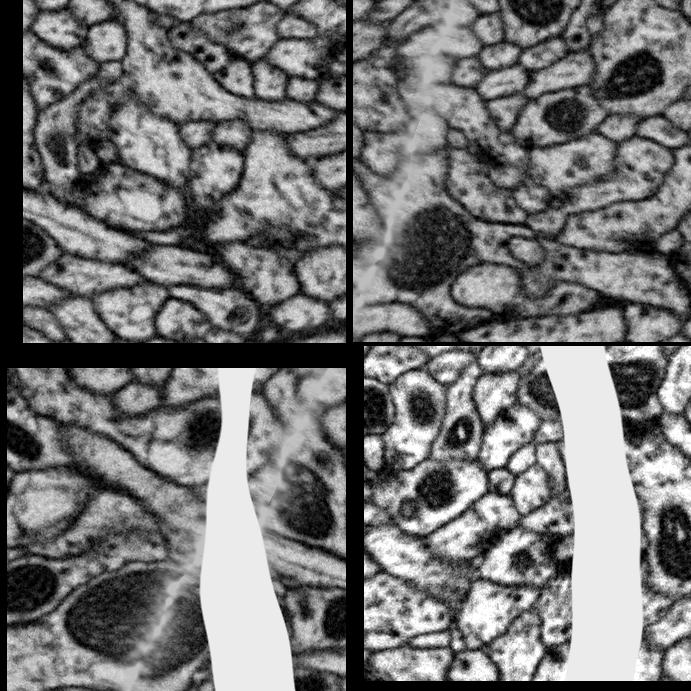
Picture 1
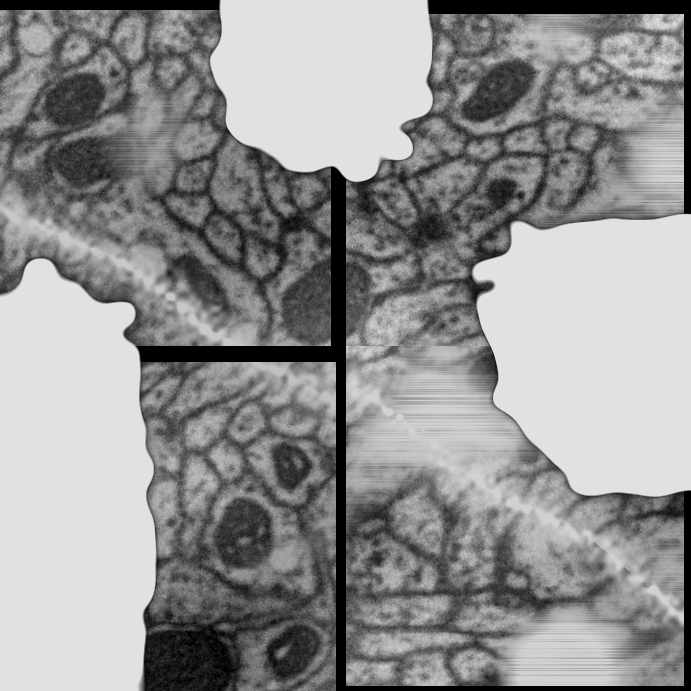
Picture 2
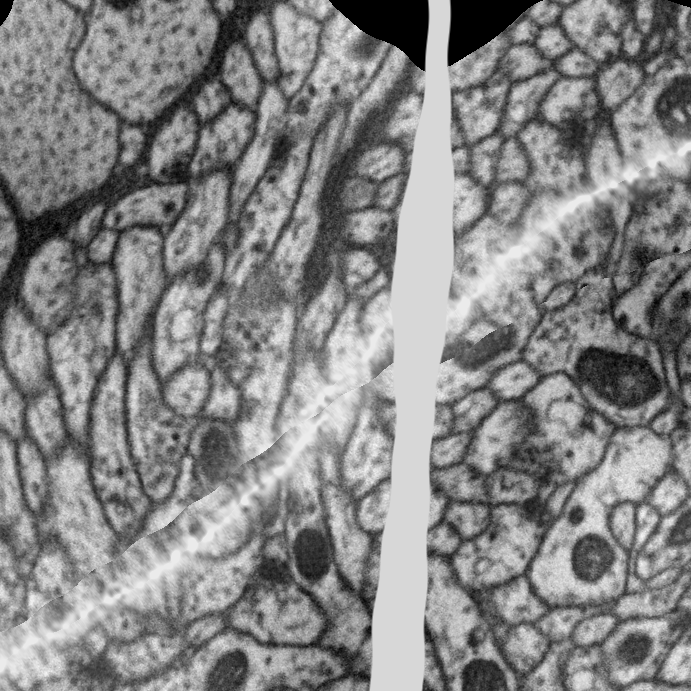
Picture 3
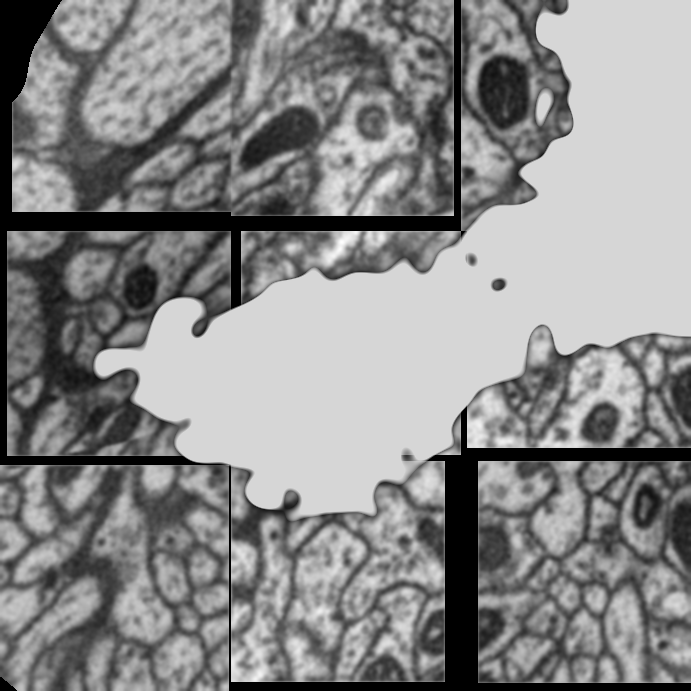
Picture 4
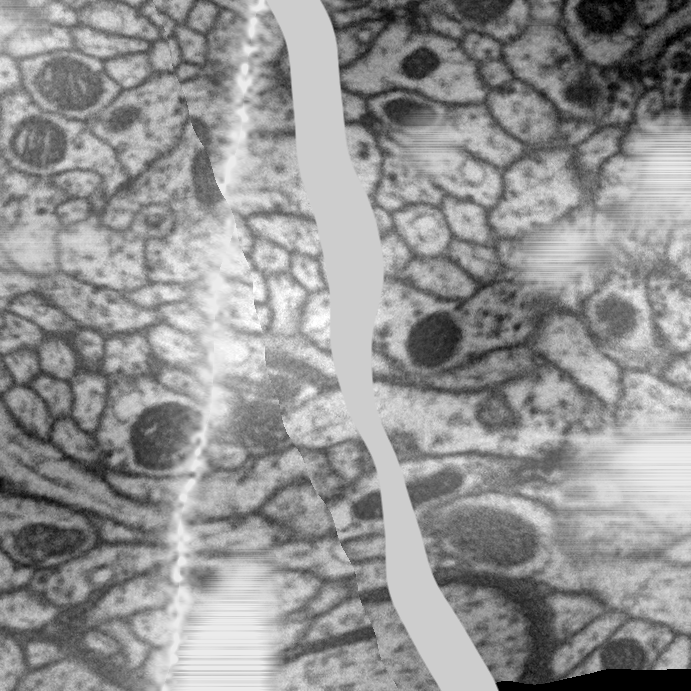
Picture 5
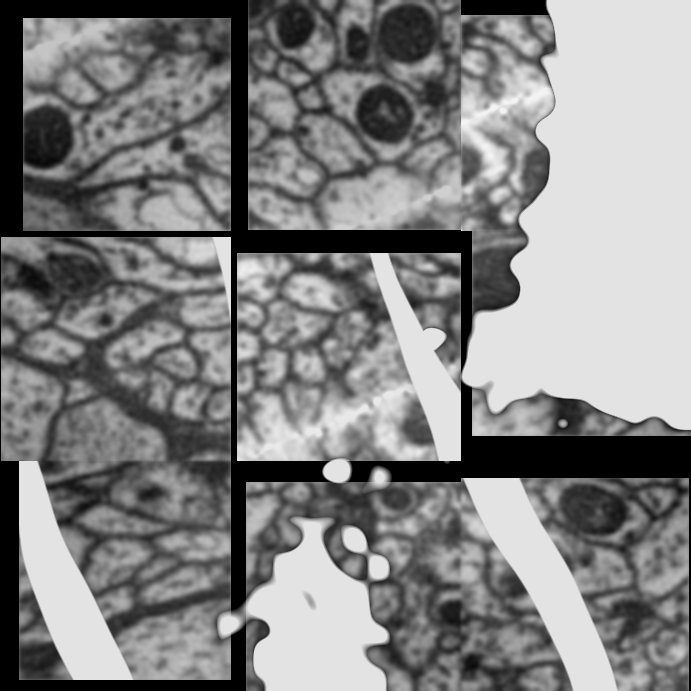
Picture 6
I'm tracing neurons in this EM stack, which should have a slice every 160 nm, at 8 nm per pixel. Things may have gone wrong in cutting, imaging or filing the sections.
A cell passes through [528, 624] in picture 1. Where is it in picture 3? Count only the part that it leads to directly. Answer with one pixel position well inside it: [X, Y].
[444, 540]

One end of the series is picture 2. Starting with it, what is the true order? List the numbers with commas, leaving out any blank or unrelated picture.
2, 1, 6, 5, 4, 3

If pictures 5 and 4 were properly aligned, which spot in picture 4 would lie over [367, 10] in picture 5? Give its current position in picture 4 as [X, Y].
[633, 468]

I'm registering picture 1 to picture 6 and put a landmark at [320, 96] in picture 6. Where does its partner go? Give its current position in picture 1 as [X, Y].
[502, 475]

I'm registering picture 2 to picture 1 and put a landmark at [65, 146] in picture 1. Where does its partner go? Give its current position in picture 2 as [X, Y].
[325, 532]

